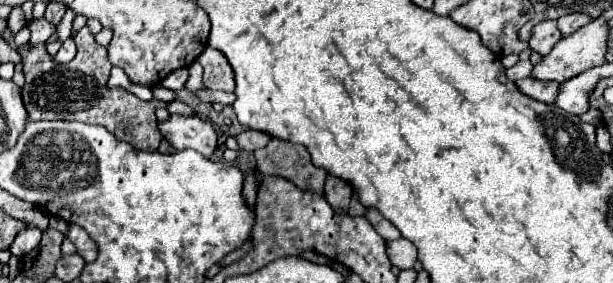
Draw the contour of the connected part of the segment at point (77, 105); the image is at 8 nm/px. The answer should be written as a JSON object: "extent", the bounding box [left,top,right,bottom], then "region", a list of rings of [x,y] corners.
{"extent":[18,27,166,151],"region":[[[82,27],[76,33],[78,55],[66,63],[58,65],[46,53],[44,45],[26,43],[18,47],[18,55],[22,57],[22,71],[26,83],[22,87],[24,107],[28,111],[30,121],[46,121],[46,119],[64,119],[64,121],[82,121],[82,123],[96,123],[106,127],[118,139],[142,149],[142,151],[156,151],[160,145],[160,131],[158,119],[154,115],[156,107],[166,107],[162,101],[140,101],[136,95],[124,89],[110,89],[106,85],[110,77],[110,59],[106,47],[94,41],[94,35],[88,27]]]}

